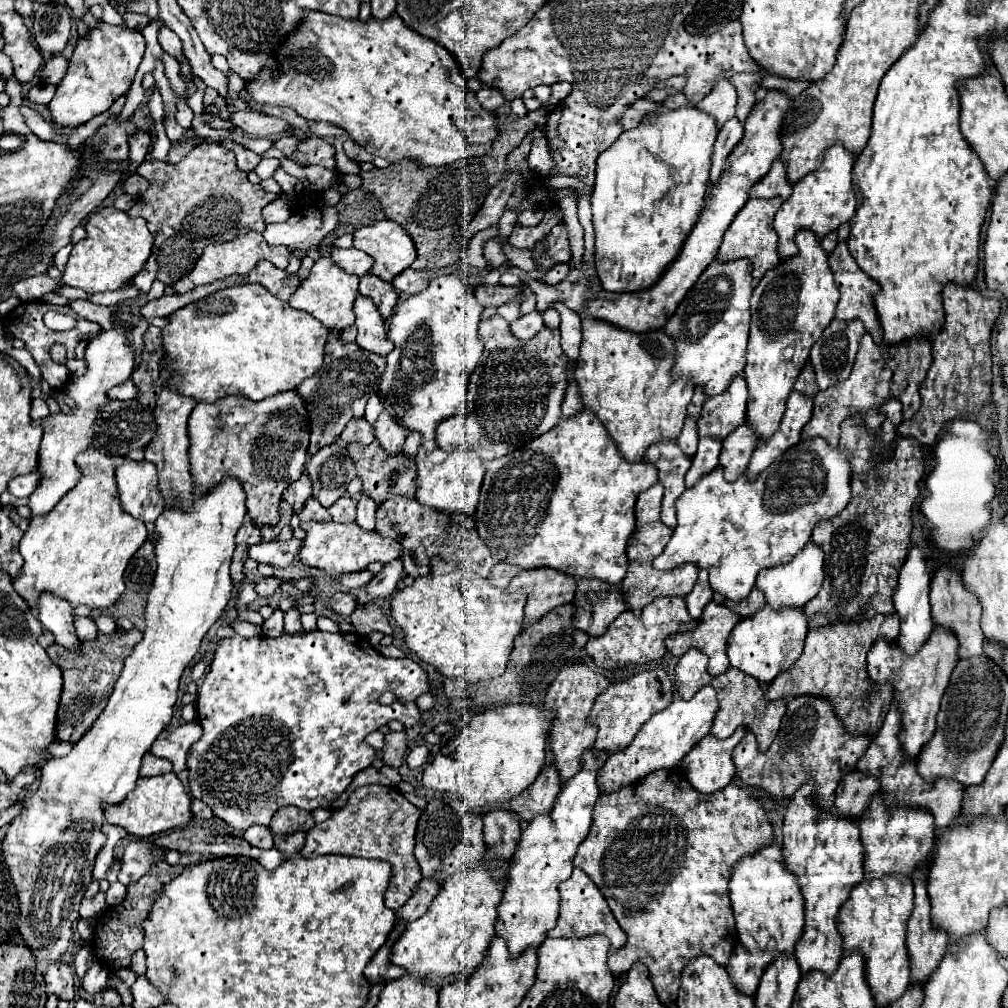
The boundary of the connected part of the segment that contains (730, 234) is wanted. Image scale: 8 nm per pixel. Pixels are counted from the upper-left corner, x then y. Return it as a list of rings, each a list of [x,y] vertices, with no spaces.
[[[772,198],[772,200],[748,200],[742,210],[734,216],[734,220],[730,222],[724,240],[720,244],[720,250],[716,254],[716,258],[720,262],[730,262],[730,260],[738,260],[738,258],[748,258],[752,262],[752,286],[756,286],[762,280],[762,274],[766,274],[768,270],[772,270],[774,266],[778,266],[780,258],[778,258],[778,236],[772,228],[772,218],[778,212],[778,206],[782,206],[780,198]]]

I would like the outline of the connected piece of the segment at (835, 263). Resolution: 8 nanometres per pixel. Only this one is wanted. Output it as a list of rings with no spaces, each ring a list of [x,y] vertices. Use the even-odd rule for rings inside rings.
[[[844,242],[836,246],[836,250],[832,252],[832,256],[830,256],[828,262],[830,262],[832,274],[834,274],[834,282],[836,282],[838,290],[840,290],[840,300],[838,300],[838,306],[836,306],[836,318],[838,318],[838,320],[844,320],[844,322],[862,320],[866,332],[870,332],[872,338],[874,338],[874,342],[880,344],[880,342],[882,342],[882,328],[880,328],[876,310],[874,310],[874,306],[872,306],[872,302],[870,302],[870,296],[876,294],[876,292],[880,290],[880,286],[878,286],[874,280],[870,280],[870,278],[858,268],[856,260],[852,258],[852,254],[848,252],[848,248],[846,248]],[[864,302],[868,302],[868,304],[864,306]]]

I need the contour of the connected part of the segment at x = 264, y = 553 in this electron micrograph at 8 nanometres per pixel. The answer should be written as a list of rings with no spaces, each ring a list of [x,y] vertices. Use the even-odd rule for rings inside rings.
[[[292,538],[288,542],[278,542],[278,540],[272,540],[272,542],[260,542],[256,546],[250,546],[250,558],[256,560],[258,564],[270,564],[270,566],[276,566],[276,568],[286,568],[294,556],[298,554],[302,542]]]

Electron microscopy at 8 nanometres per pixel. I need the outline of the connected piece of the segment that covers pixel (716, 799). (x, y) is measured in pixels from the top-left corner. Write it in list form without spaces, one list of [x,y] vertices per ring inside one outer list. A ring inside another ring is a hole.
[[[658,770],[650,776],[646,776],[646,780],[642,782],[636,782],[632,786],[624,786],[620,788],[618,792],[614,794],[600,794],[596,806],[594,806],[594,814],[592,814],[592,828],[590,828],[590,834],[586,836],[586,840],[578,846],[578,852],[576,852],[576,858],[574,858],[574,866],[584,870],[590,880],[600,888],[602,896],[606,898],[616,922],[620,924],[620,928],[626,932],[628,936],[628,942],[624,948],[620,950],[610,950],[608,952],[608,968],[610,972],[616,976],[616,978],[622,978],[634,962],[644,962],[646,968],[650,970],[650,980],[656,988],[656,996],[658,1000],[664,1004],[664,1006],[670,1006],[674,1000],[676,1000],[676,994],[678,994],[678,988],[680,988],[680,974],[682,970],[686,968],[686,964],[694,958],[698,958],[698,954],[710,954],[710,958],[714,958],[714,962],[718,962],[720,966],[728,966],[728,960],[732,956],[732,950],[736,946],[736,930],[734,930],[734,916],[732,916],[732,906],[730,906],[730,898],[728,898],[728,882],[730,882],[730,874],[732,874],[732,868],[734,864],[740,860],[740,858],[746,858],[750,854],[756,854],[762,846],[768,846],[772,842],[772,826],[768,824],[766,820],[766,812],[760,804],[758,798],[752,798],[750,792],[738,784],[730,784],[726,786],[724,790],[716,792],[714,796],[710,798],[702,798],[696,790],[692,790],[690,784],[686,784],[684,776],[680,778],[680,782],[674,782],[672,780],[672,774],[674,770]]]

